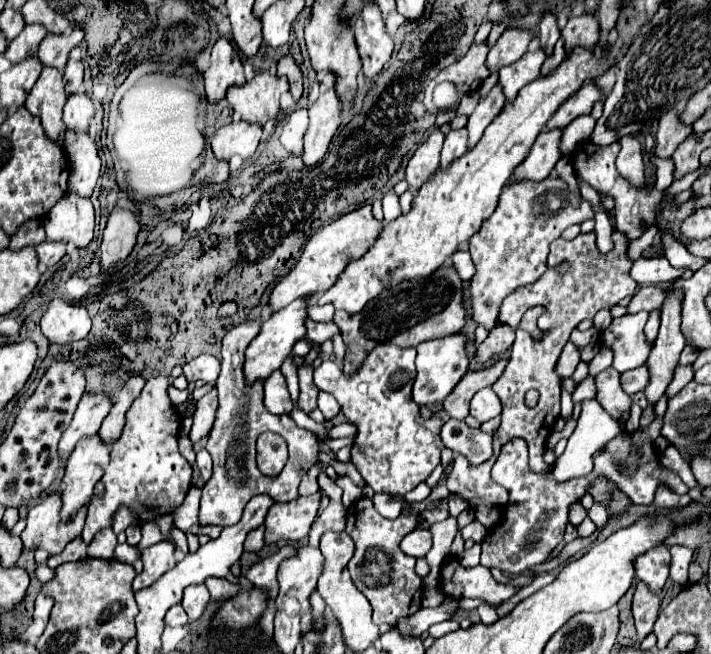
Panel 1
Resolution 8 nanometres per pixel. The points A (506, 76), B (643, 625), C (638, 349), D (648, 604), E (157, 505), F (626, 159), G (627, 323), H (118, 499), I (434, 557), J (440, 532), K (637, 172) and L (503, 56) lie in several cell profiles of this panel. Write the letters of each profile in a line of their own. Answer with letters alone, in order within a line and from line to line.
A
B D
C G
E H
F K
I J
L

